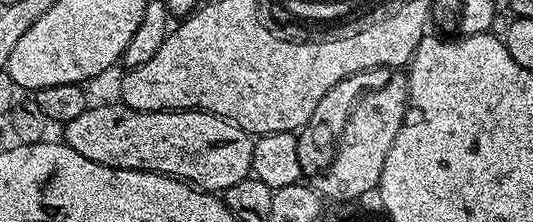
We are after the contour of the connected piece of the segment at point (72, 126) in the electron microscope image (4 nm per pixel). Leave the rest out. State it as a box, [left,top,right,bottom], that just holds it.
[64,104,254,194]

